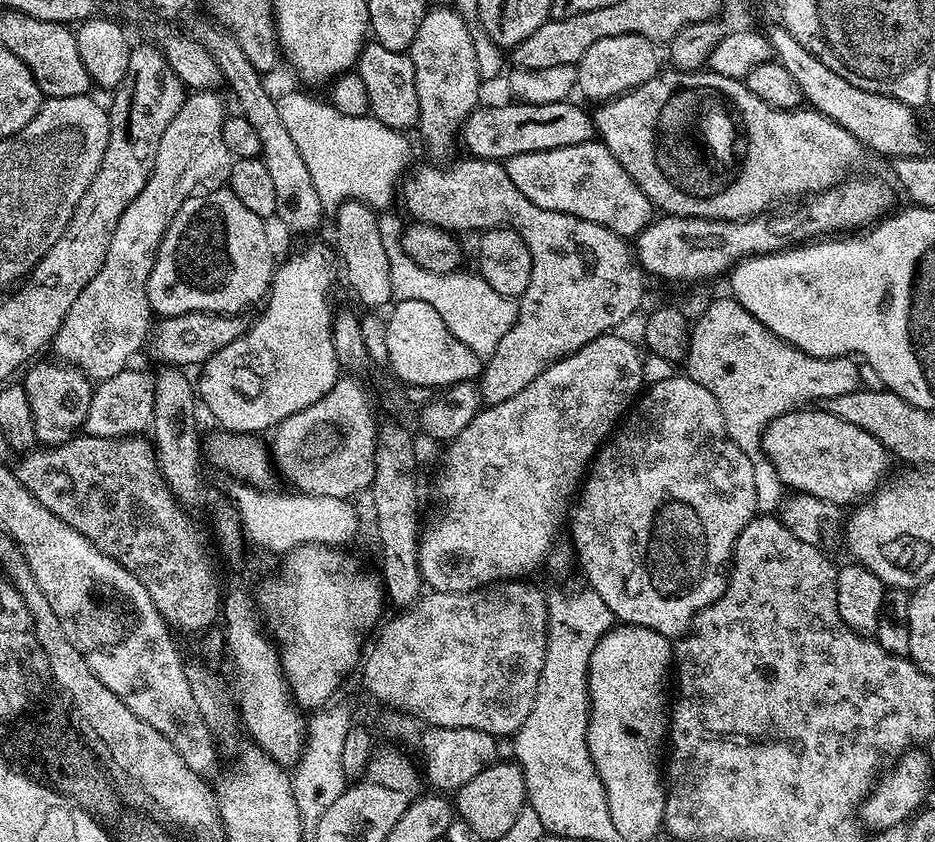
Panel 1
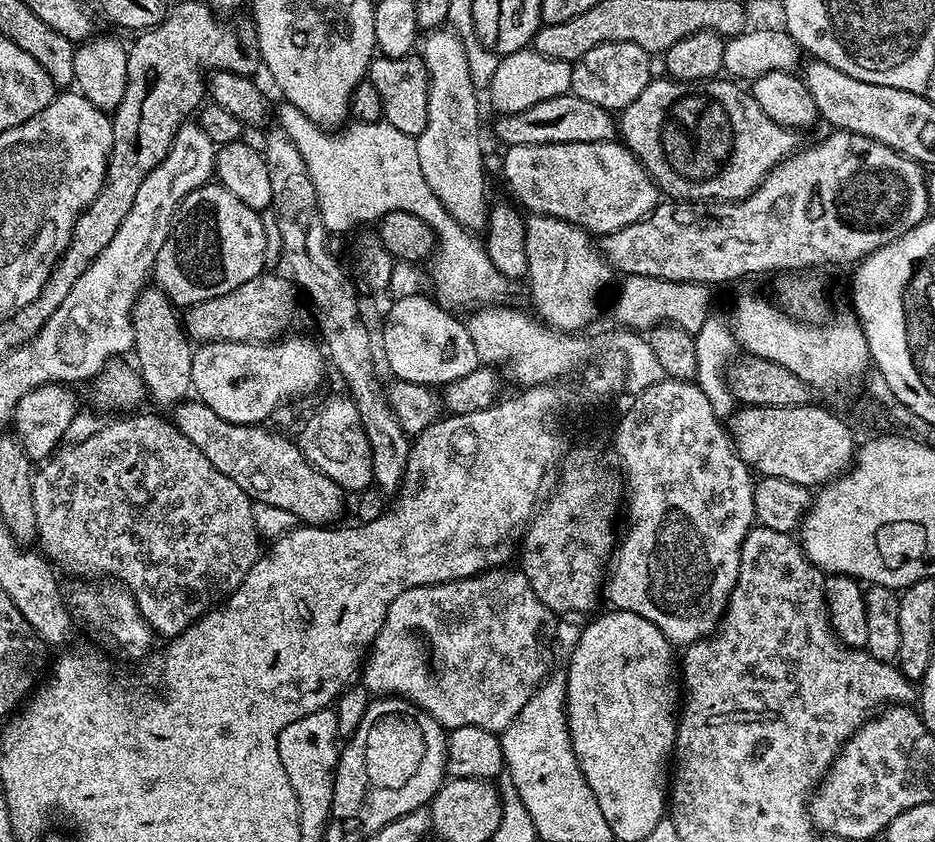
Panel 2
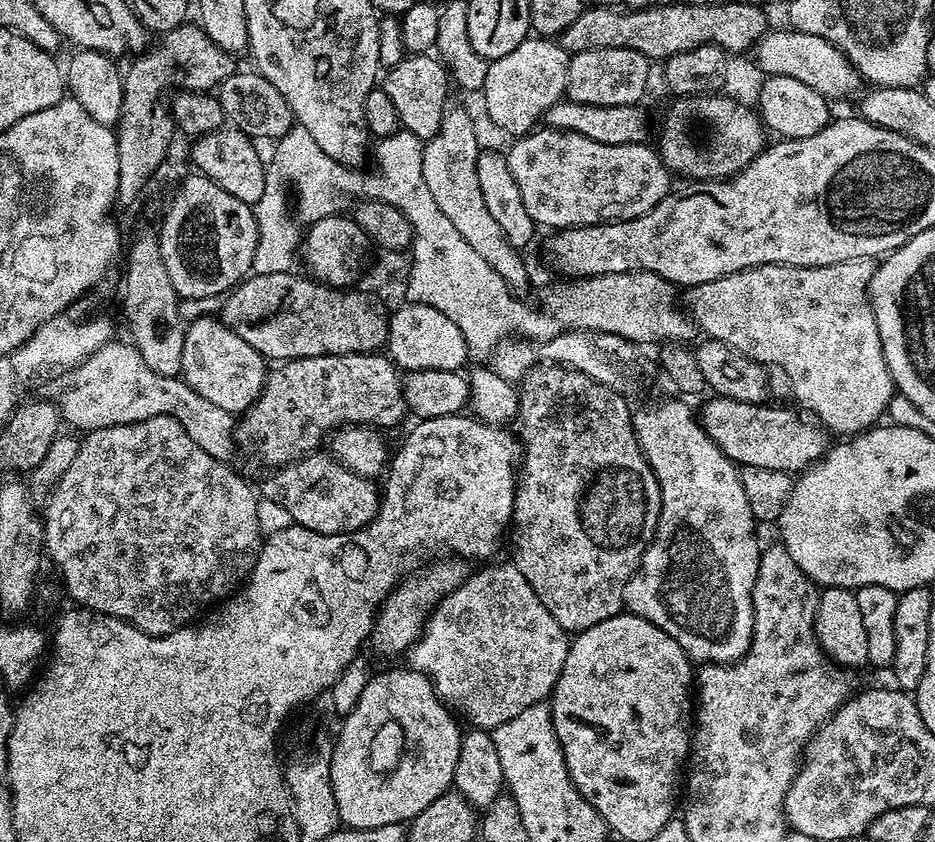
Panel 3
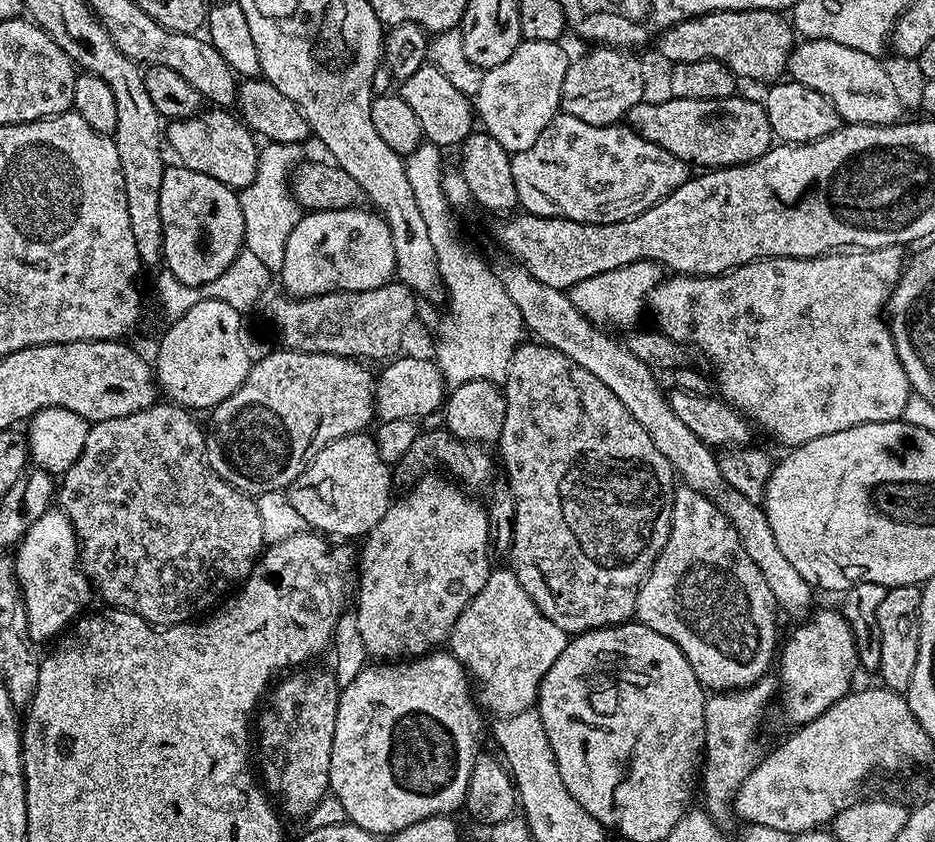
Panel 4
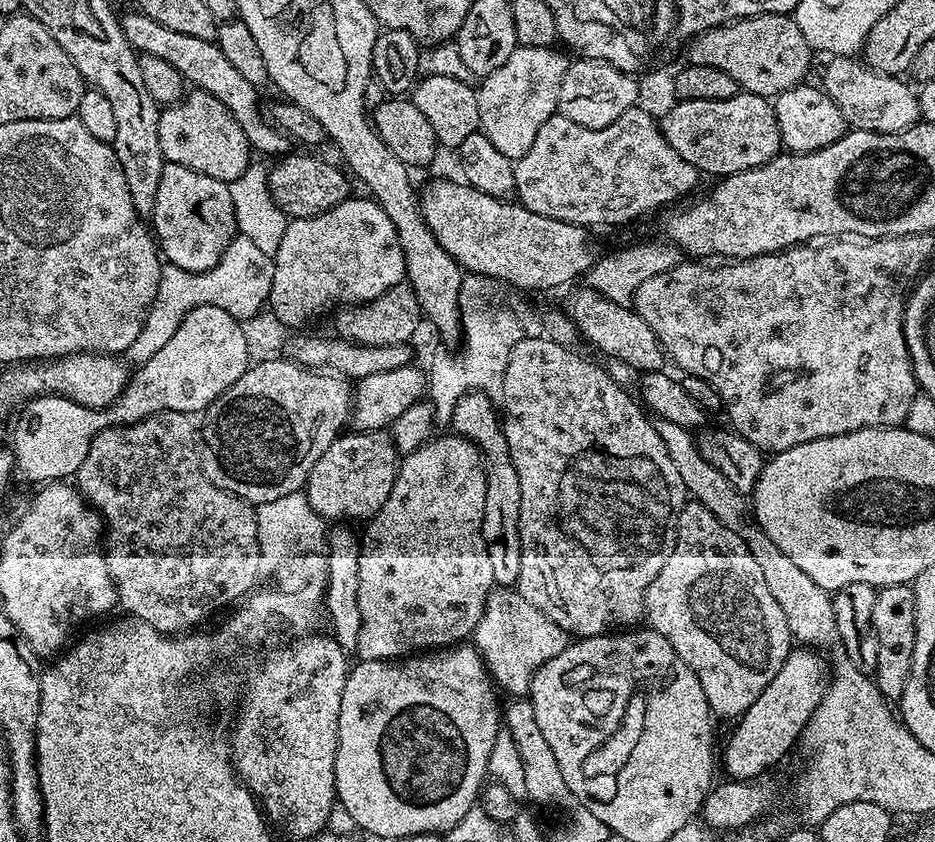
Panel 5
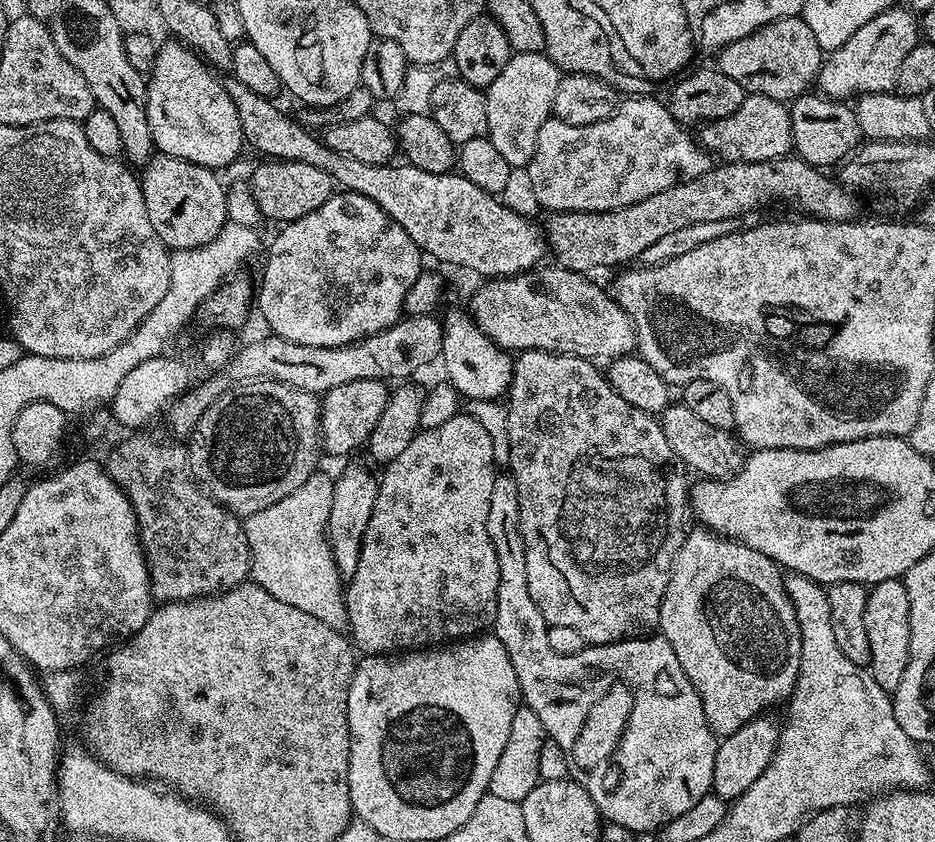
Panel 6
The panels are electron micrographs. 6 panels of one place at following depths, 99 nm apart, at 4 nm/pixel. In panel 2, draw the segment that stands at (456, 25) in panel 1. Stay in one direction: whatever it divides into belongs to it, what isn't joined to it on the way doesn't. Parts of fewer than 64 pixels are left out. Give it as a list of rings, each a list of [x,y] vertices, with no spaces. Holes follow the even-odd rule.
[[[432,30],[425,36],[428,37],[424,40],[422,59],[428,71],[428,121],[426,122],[426,130],[422,130],[422,134],[415,137],[416,149],[418,150],[418,166],[422,166],[422,178],[426,178],[426,186],[430,186],[430,190],[434,190],[438,202],[442,202],[442,206],[446,206],[446,210],[452,215],[454,222],[461,224],[467,232],[480,234],[488,227],[490,203],[488,204],[488,192],[484,189],[484,152],[480,149],[480,100],[476,97],[479,96],[478,89],[474,86],[474,82],[470,82],[470,66],[466,62],[466,50],[460,39],[450,30]]]

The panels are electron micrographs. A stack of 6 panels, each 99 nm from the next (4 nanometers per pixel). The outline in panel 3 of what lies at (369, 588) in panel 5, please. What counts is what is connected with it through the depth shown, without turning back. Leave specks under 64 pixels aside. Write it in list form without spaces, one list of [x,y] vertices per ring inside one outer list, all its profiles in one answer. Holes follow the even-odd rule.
[[[448,558],[445,564],[440,564],[429,576],[424,576],[417,582],[416,588],[409,582],[396,585],[394,591],[380,605],[376,619],[372,622],[370,644],[388,656],[407,653],[408,649],[420,639],[424,632],[424,622],[428,619],[433,608],[440,602],[440,597],[447,596],[455,588],[460,587],[470,575],[465,561],[460,558]]]

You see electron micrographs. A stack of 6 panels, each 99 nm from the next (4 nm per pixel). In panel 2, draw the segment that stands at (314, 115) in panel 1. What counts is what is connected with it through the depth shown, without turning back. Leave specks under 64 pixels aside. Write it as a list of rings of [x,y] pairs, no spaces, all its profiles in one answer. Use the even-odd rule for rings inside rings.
[[[287,102],[281,105],[279,127],[290,134],[290,142],[294,142],[298,154],[302,154],[302,162],[306,162],[306,170],[310,170],[320,221],[329,233],[348,232],[360,219],[376,222],[394,210],[418,214],[436,236],[436,247],[430,257],[430,284],[436,287],[435,295],[445,305],[457,304],[460,308],[476,310],[481,306],[500,306],[507,301],[504,299],[508,296],[509,281],[494,270],[483,243],[454,222],[446,206],[438,202],[434,190],[426,186],[413,137],[394,130],[387,122],[352,122],[333,134],[310,122],[298,106]]]

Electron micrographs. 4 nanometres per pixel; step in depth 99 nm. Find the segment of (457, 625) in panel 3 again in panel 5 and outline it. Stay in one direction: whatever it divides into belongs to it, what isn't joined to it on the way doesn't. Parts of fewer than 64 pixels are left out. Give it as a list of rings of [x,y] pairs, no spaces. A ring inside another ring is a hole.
[[[516,590],[493,591],[474,633],[474,647],[480,653],[489,675],[502,690],[504,688],[516,698],[529,693],[533,674],[546,662],[550,662],[550,658],[562,654],[562,650],[568,647],[569,643],[569,633],[564,632],[562,626],[550,622],[550,618],[546,618],[546,614],[542,614],[534,606],[530,606],[530,602],[526,602],[526,598],[522,598],[519,591]]]

